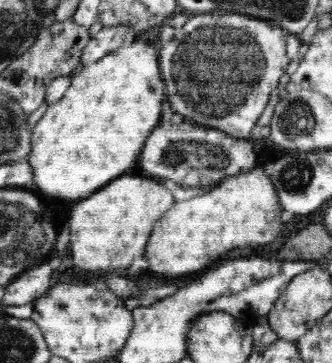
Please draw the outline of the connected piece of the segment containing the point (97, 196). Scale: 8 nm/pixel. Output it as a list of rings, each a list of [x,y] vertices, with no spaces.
[[[124,175],[124,177],[114,179],[108,187],[102,187],[100,191],[96,191],[94,195],[90,195],[88,199],[76,203],[74,209],[72,209],[72,215],[70,215],[70,251],[72,251],[74,265],[78,265],[78,267],[84,269],[84,271],[112,271],[112,269],[123,270],[128,268],[136,257],[142,257],[145,255],[145,245],[149,241],[150,232],[153,230],[154,224],[173,206],[173,203],[174,198],[172,197],[172,192],[170,192],[168,188],[158,185],[158,183],[154,183],[152,178],[140,179],[140,177],[128,177],[128,175]]]

